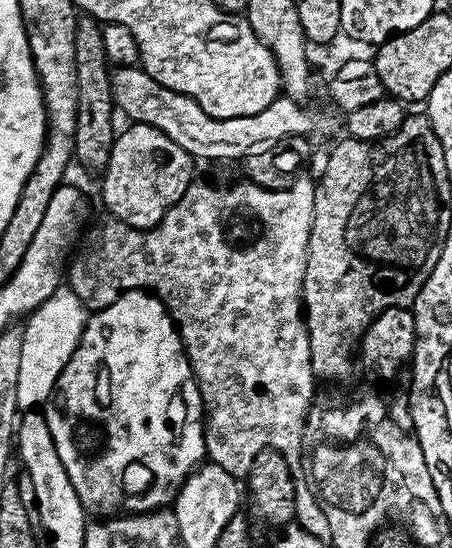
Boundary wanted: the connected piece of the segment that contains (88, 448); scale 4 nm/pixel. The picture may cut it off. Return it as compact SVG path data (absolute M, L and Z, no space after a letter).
M130 289L128 293L121 294L113 303L109 303L109 307L99 312L92 312L88 316L87 326L83 329L79 345L73 351L69 363L65 363L57 379L55 391L45 409L45 416L49 423L49 431L53 435L53 443L57 447L57 455L61 463L65 463L65 475L69 475L69 483L73 483L73 491L77 491L77 499L81 499L83 508L88 514L98 515L103 519L168 508L178 495L180 485L186 481L189 474L195 472L197 466L204 460L207 451L204 437L203 399L199 393L198 383L195 381L195 372L191 370L190 359L183 347L179 328L163 302L155 294L142 289Z

